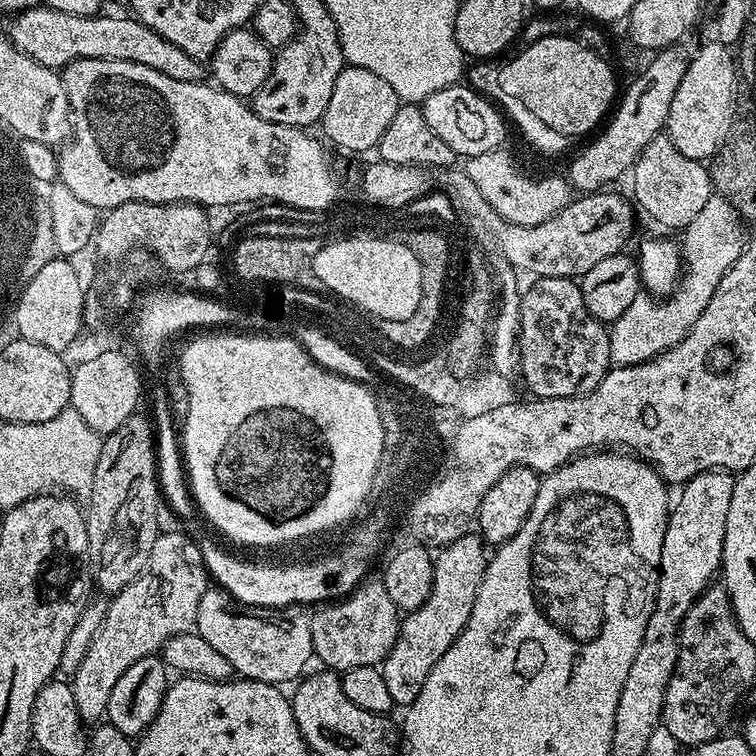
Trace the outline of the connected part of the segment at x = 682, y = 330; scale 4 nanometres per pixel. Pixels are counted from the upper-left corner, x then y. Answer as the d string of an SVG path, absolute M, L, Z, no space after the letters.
M719 194L710 196L694 220L682 229L678 247L682 257L682 271L678 286L667 296L657 298L651 294L641 294L626 306L625 312L610 325L610 360L613 365L641 364L655 358L659 352L673 348L698 322L702 310L714 298L718 282L734 266L734 262L744 252L746 235L745 221L740 219L736 207Z

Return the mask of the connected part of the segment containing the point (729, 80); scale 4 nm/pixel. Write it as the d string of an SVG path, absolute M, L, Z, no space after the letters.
M719 42L704 44L690 56L678 90L670 104L666 135L686 158L711 161L729 133L734 118L738 88L738 64L727 47Z

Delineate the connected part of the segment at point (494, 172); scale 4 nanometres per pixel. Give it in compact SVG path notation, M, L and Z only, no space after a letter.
M501 146L486 154L474 154L463 161L462 171L474 186L478 186L478 194L494 206L506 222L518 226L538 226L538 222L546 222L558 210L567 206L573 199L574 189L563 175L560 176L531 176L520 169L520 164L507 152L507 147Z

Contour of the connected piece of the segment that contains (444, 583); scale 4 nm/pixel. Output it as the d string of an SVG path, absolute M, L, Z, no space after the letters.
M460 534L435 553L430 594L418 610L407 613L401 619L398 638L388 657L382 661L382 671L393 705L407 706L418 698L418 690L422 690L422 682L426 682L430 670L434 670L438 658L442 658L442 654L454 646L458 634L462 634L470 618L470 610L474 610L474 598L489 562L486 552L484 556L484 548L485 541L479 535Z

